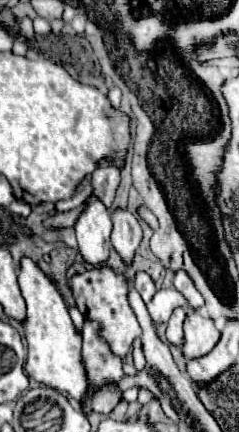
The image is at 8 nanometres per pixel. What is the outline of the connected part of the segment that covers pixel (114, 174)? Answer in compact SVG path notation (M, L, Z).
M104 157L102 161L98 161L92 173L92 187L94 187L94 195L102 199L102 203L108 209L114 203L114 191L118 183L120 183L120 171L114 167L114 161L110 161L110 157Z

